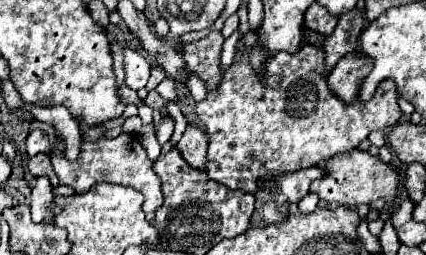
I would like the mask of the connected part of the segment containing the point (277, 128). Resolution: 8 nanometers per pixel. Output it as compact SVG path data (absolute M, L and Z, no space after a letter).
M252 30L244 34L242 38L244 52L234 56L234 62L230 68L224 70L222 80L218 86L208 92L208 96L198 102L196 114L202 120L206 134L208 134L208 152L206 152L206 174L210 180L228 186L230 190L242 190L242 192L256 192L256 180L274 176L274 172L284 170L302 170L308 166L322 166L328 158L336 154L344 154L354 150L372 130L384 130L394 126L402 112L398 108L398 94L394 80L382 80L374 92L374 96L364 102L356 100L352 104L342 102L338 96L334 96L332 88L328 86L328 76L324 74L324 50L312 44L304 44L298 48L298 52L278 52L270 56L264 62L264 74L258 74L250 64L250 50L262 48L260 36L256 36Z

